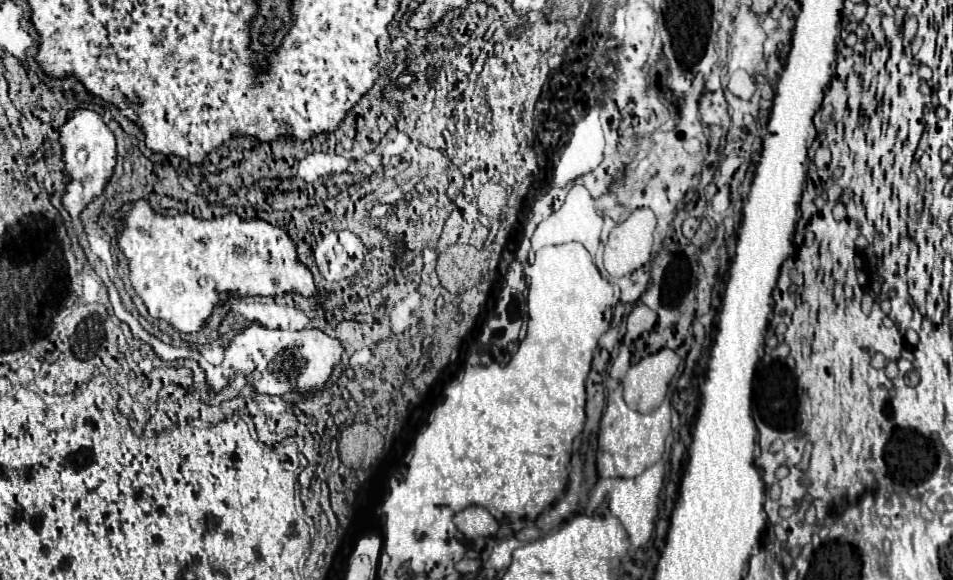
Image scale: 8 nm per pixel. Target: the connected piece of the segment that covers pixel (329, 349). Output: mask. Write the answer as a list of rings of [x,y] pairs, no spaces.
[[[95,267],[95,269],[97,269],[97,275],[103,279],[103,283],[107,285],[109,299],[111,299],[111,303],[113,303],[115,315],[131,327],[131,333],[133,333],[137,339],[143,339],[145,343],[149,343],[149,345],[153,347],[153,351],[155,351],[161,359],[165,359],[165,361],[173,361],[173,359],[181,359],[181,357],[199,361],[199,365],[201,365],[201,367],[205,369],[205,373],[207,373],[207,385],[209,385],[211,393],[221,391],[227,383],[231,383],[231,381],[233,381],[233,377],[235,377],[237,373],[245,373],[245,375],[247,375],[247,383],[251,383],[251,385],[255,387],[255,391],[259,391],[259,393],[267,393],[267,395],[285,395],[285,393],[289,393],[289,391],[293,391],[293,389],[299,389],[299,391],[311,391],[311,389],[319,389],[319,387],[329,379],[329,375],[331,375],[333,367],[341,361],[341,353],[343,353],[341,343],[339,343],[337,339],[331,339],[329,335],[325,335],[325,333],[323,333],[323,331],[319,331],[319,329],[287,331],[287,329],[265,329],[263,325],[251,323],[251,325],[247,325],[245,329],[241,329],[239,333],[235,333],[235,337],[229,341],[229,345],[225,347],[225,361],[223,361],[221,365],[211,365],[211,363],[209,363],[209,361],[207,361],[207,359],[205,359],[197,349],[167,345],[167,343],[159,341],[155,335],[151,335],[149,331],[145,331],[145,329],[139,325],[139,321],[137,321],[137,319],[135,319],[135,317],[133,317],[133,315],[123,307],[117,287],[115,287],[115,285],[113,285],[113,281],[111,281],[111,279],[107,279],[107,275],[105,275],[107,271],[99,271],[99,267]]]

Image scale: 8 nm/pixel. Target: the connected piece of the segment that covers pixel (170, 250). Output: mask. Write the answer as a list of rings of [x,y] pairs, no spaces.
[[[147,201],[129,203],[123,207],[121,215],[127,221],[125,233],[119,237],[119,247],[129,259],[131,283],[137,295],[149,309],[149,315],[171,323],[181,333],[197,333],[201,325],[211,315],[213,305],[219,301],[221,293],[247,297],[247,295],[285,295],[301,293],[311,297],[315,293],[315,283],[311,271],[301,265],[295,257],[295,243],[289,235],[261,219],[243,221],[235,213],[217,219],[195,219],[193,215],[163,217],[157,215]]]

